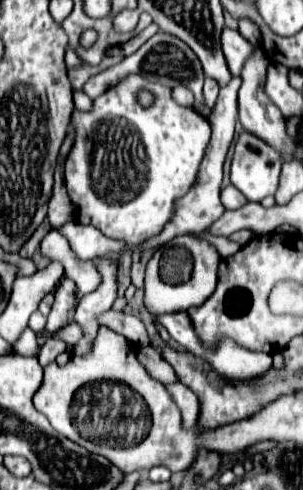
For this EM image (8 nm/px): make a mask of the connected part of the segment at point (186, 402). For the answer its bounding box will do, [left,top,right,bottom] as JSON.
[167,383,201,427]

